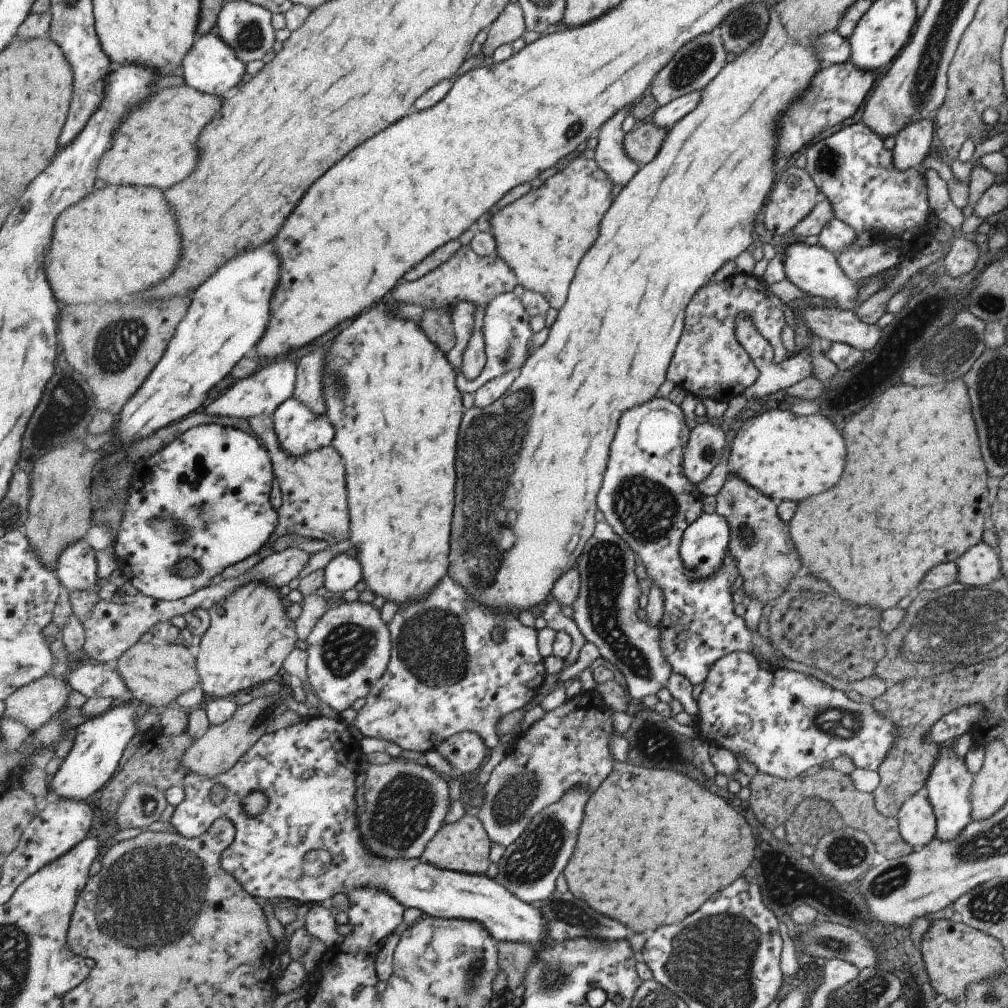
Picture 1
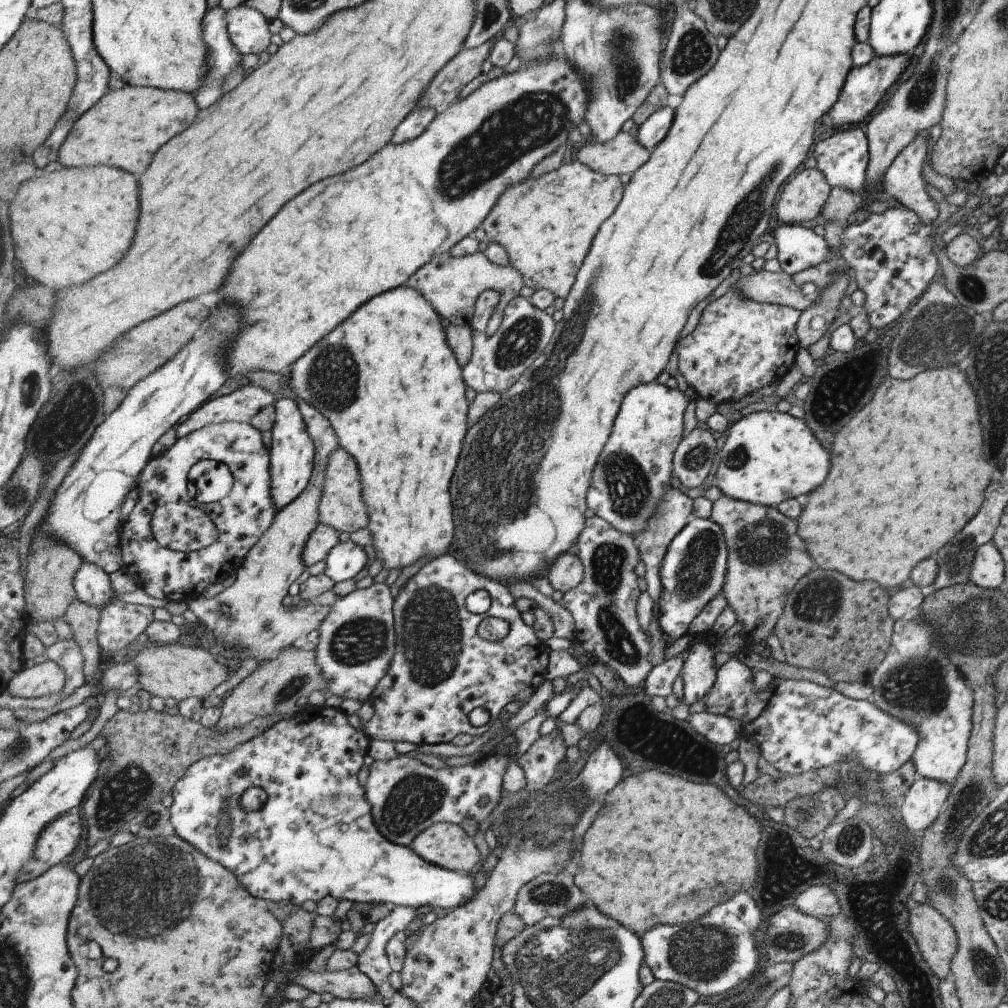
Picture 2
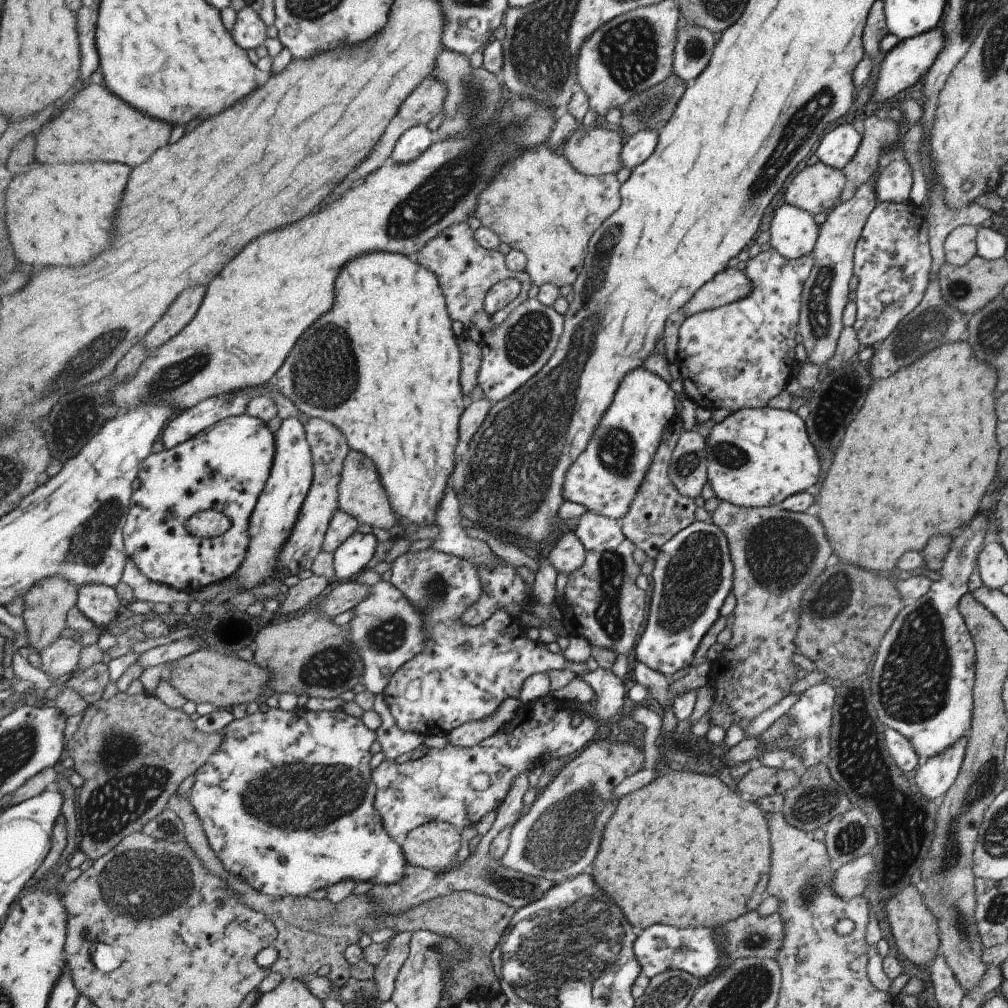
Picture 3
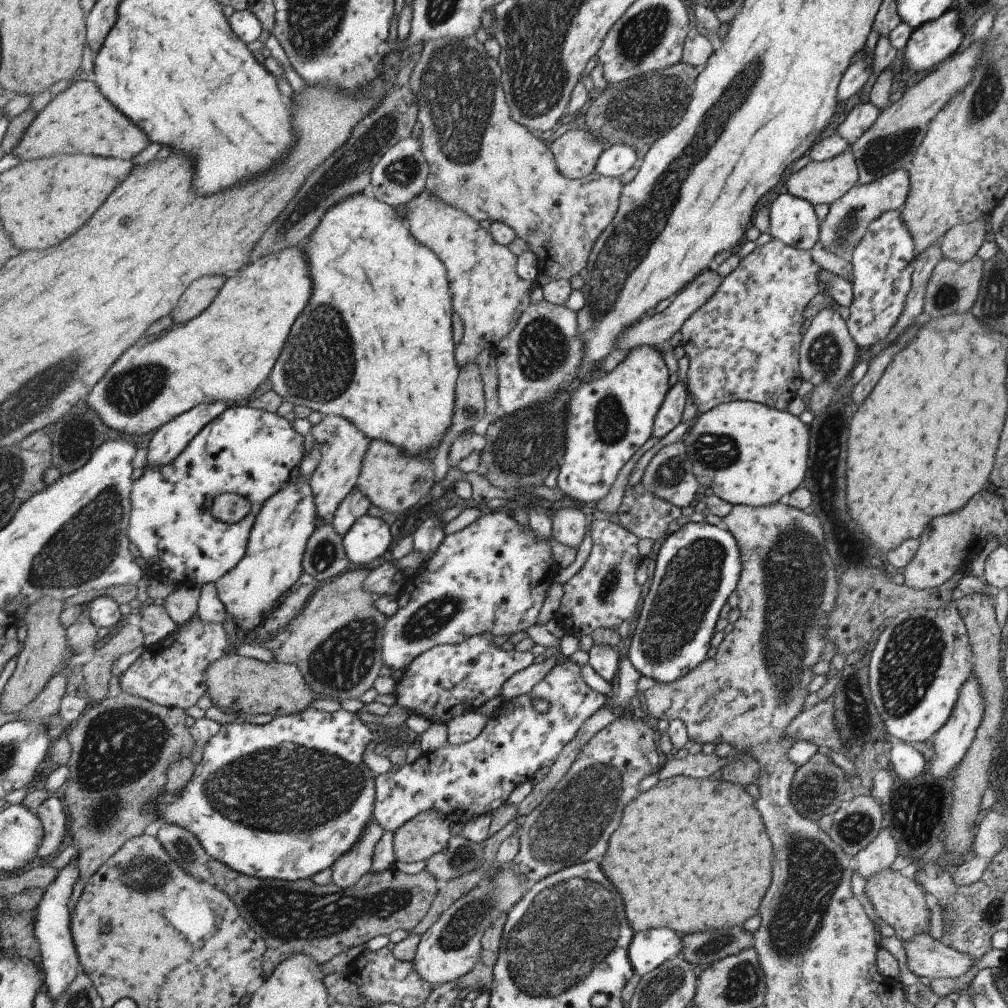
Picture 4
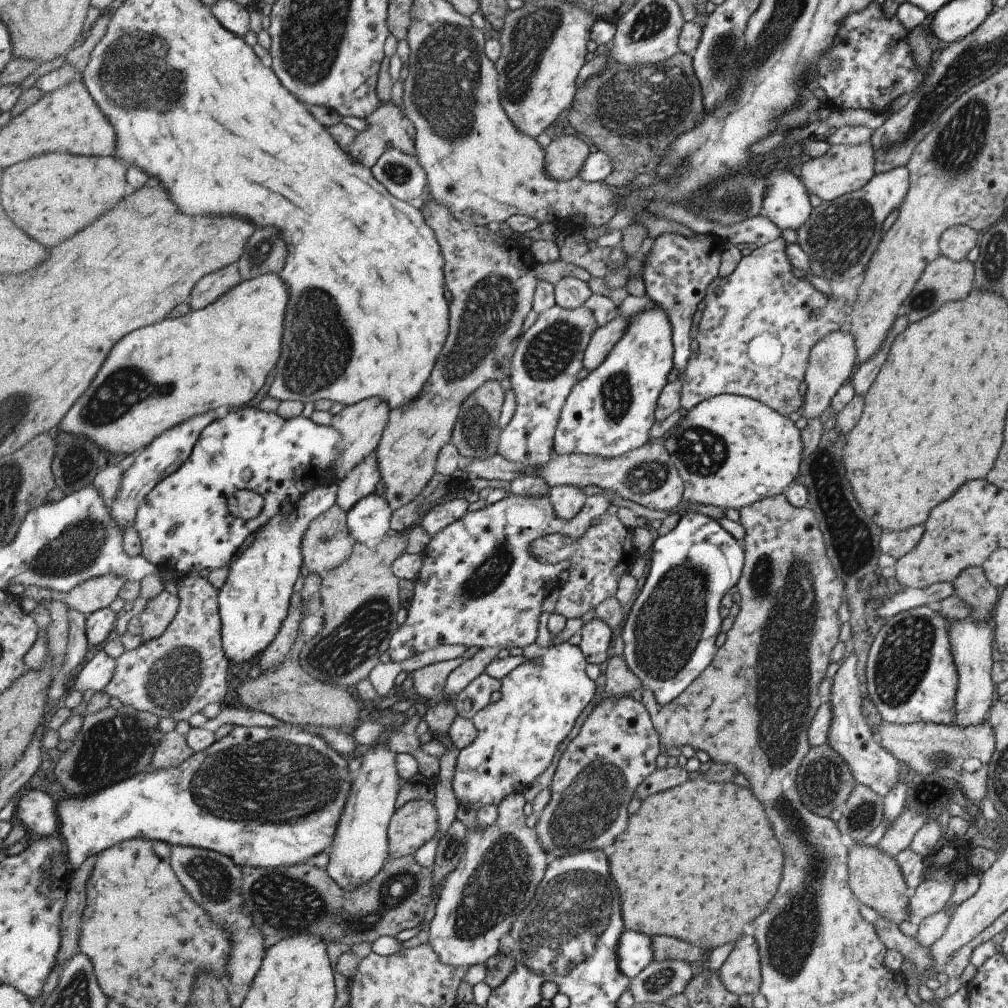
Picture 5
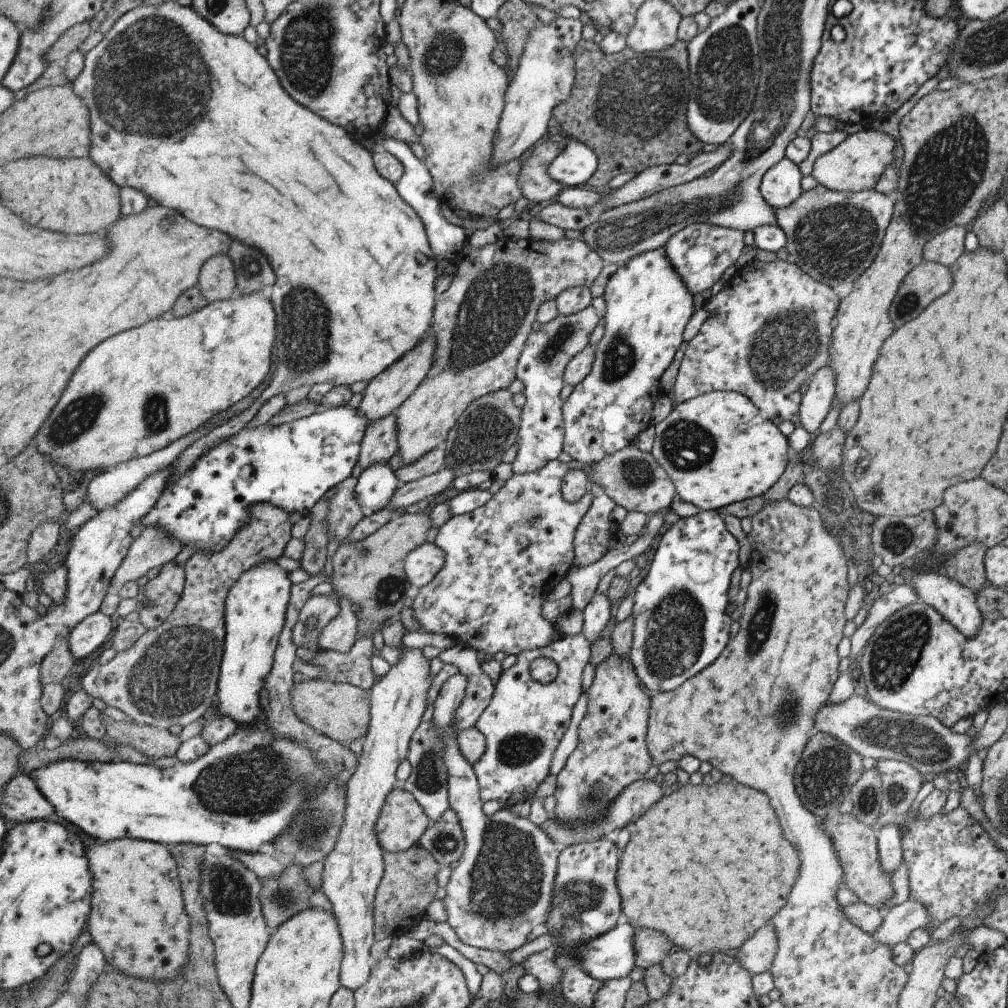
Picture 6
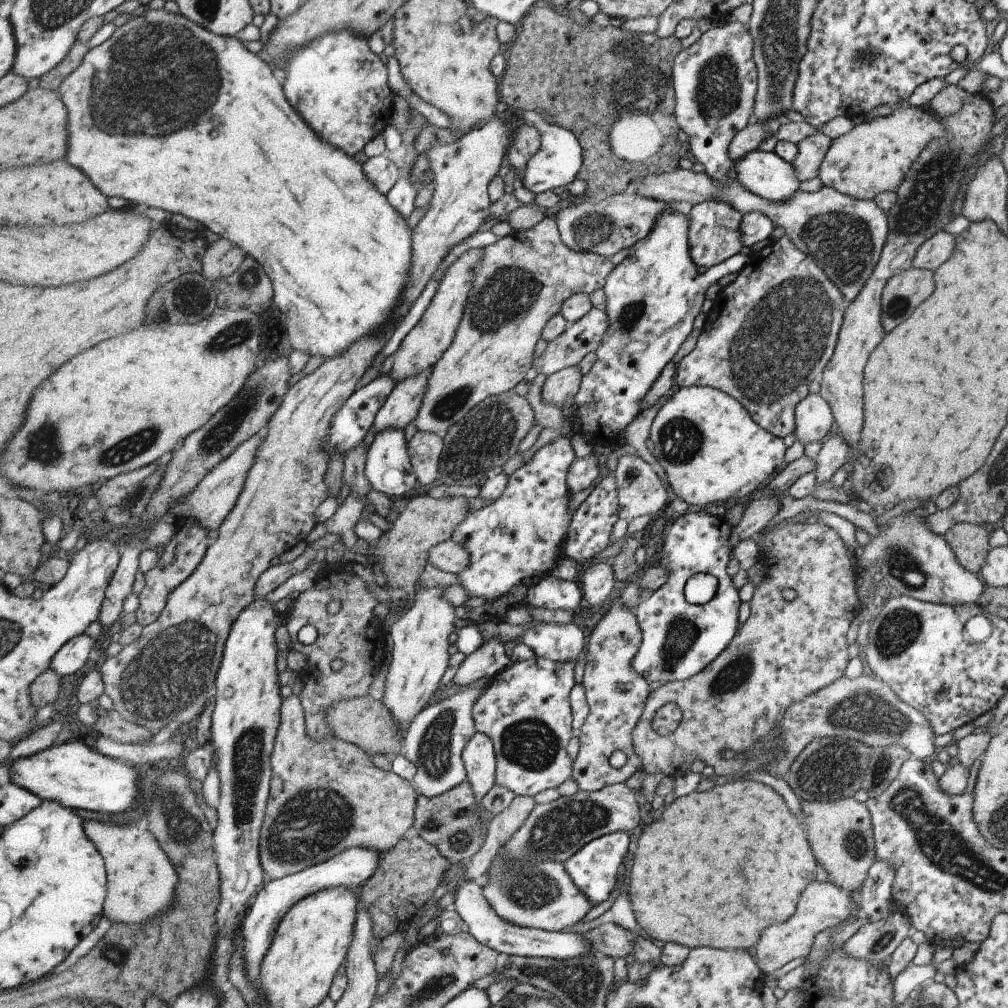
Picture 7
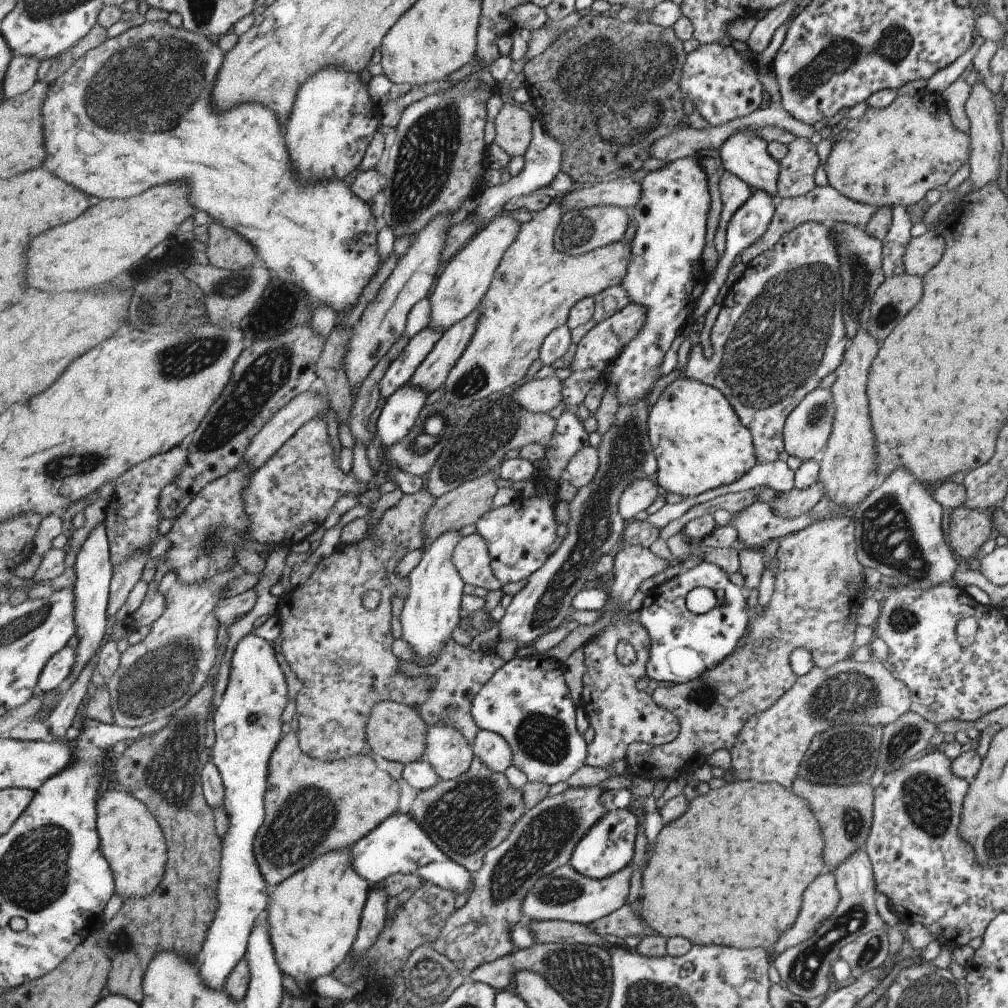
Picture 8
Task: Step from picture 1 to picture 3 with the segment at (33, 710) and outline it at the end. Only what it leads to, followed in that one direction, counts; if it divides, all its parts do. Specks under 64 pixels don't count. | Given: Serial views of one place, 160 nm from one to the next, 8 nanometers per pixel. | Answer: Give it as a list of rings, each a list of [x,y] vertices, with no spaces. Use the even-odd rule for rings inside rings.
[[[78,636],[73,638],[60,638],[55,644],[51,644],[41,652],[41,670],[55,682],[65,680],[75,668],[83,663],[79,660],[79,654],[83,650]]]

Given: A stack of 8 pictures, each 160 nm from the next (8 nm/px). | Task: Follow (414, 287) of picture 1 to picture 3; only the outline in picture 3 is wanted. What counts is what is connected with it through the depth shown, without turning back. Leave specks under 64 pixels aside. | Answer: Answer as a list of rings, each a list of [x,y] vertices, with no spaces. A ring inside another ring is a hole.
[[[467,221],[451,225],[445,233],[435,237],[423,248],[422,252],[419,252],[417,261],[437,273],[452,318],[462,323],[465,332],[471,339],[482,344],[488,333],[500,327],[517,310],[517,307],[529,298],[529,290],[533,288],[534,282],[529,273],[511,270],[506,263],[506,255],[499,250],[481,246],[478,239],[475,238],[475,233],[476,231],[473,231]],[[507,279],[517,279],[522,282],[520,295],[506,307],[490,315],[485,310],[487,294],[495,285]]]

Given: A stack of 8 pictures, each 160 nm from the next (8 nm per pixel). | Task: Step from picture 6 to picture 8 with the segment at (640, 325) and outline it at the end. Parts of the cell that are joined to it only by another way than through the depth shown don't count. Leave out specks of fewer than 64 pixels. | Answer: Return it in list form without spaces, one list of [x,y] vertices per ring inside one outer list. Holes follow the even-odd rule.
[[[696,152],[694,155],[670,161],[642,178],[642,195],[633,208],[637,233],[632,242],[632,261],[621,285],[629,291],[634,303],[648,308],[648,321],[611,368],[602,375],[605,384],[608,385],[610,382],[617,384],[616,398],[619,404],[638,401],[638,398],[646,397],[646,394],[651,392],[661,376],[659,367],[667,350],[671,350],[675,336],[692,318],[697,296],[702,294],[703,272],[699,270],[699,266],[693,266],[693,262],[699,258],[703,250],[705,218],[709,210],[709,190],[697,157],[699,156]]]

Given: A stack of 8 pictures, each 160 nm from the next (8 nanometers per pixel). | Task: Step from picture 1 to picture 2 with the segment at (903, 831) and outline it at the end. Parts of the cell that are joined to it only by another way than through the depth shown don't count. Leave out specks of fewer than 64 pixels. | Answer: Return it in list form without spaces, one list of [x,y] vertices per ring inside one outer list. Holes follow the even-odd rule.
[[[917,776],[898,806],[898,816],[905,828],[913,833],[927,830],[943,809],[951,788],[945,782]]]

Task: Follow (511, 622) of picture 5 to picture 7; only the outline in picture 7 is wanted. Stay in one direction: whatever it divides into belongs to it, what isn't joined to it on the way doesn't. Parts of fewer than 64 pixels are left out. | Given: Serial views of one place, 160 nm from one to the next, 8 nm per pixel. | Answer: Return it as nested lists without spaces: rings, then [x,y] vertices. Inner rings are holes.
[[[566,435],[558,437],[547,443],[534,454],[528,463],[517,469],[510,476],[510,483],[507,490],[505,490],[505,492],[492,505],[471,512],[471,514],[467,517],[467,520],[462,522],[462,525],[458,528],[458,530],[454,532],[454,536],[451,540],[464,544],[469,549],[472,558],[472,565],[466,571],[458,575],[461,579],[460,586],[470,595],[470,597],[472,597],[471,595],[481,595],[489,600],[495,600],[495,598],[499,598],[499,596],[507,594],[507,592],[509,592],[513,586],[517,586],[517,584],[527,584],[529,586],[533,586],[535,583],[540,582],[548,576],[547,572],[549,572],[549,568],[551,568],[552,571],[555,565],[560,561],[558,558],[561,556],[561,553],[563,558],[565,558],[565,547],[563,548],[563,544],[561,546],[561,542],[567,540],[567,534],[569,534],[570,530],[573,528],[573,526],[571,526],[571,521],[573,521],[574,514],[576,512],[575,510],[571,514],[571,492],[568,489],[568,474],[570,472],[571,465],[575,462],[575,459],[575,448],[573,448],[571,436],[567,437]],[[540,624],[529,628],[520,637],[521,643],[528,644],[539,657],[549,657],[554,661],[575,661],[585,652],[585,636],[579,626]]]

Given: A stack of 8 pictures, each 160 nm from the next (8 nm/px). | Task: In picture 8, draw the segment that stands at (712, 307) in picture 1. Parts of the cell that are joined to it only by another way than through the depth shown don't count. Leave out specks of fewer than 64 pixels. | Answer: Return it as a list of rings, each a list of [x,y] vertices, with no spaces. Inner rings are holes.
[[[805,221],[798,224],[795,228],[787,231],[783,236],[777,239],[777,242],[768,248],[765,252],[759,253],[752,258],[744,267],[738,268],[737,277],[728,285],[727,292],[720,303],[721,308],[715,318],[714,324],[709,332],[709,344],[713,349],[713,354],[709,358],[703,356],[701,346],[695,346],[688,353],[687,362],[683,367],[682,375],[688,379],[698,380],[707,383],[717,390],[722,391],[727,402],[731,405],[737,418],[741,424],[749,431],[752,438],[752,446],[754,448],[754,457],[756,464],[773,462],[779,456],[779,452],[784,450],[782,441],[782,430],[784,420],[787,415],[801,402],[801,399],[812,390],[817,389],[819,382],[827,376],[829,372],[839,366],[842,361],[843,353],[847,350],[849,340],[845,336],[842,323],[842,278],[840,276],[840,264],[835,252],[836,230],[833,225],[824,225],[815,221]]]

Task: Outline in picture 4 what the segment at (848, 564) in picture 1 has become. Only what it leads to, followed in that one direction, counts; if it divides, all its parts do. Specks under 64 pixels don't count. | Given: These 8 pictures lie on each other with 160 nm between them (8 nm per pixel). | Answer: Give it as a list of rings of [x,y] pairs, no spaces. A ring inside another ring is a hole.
[[[971,310],[963,314],[947,314],[941,318],[933,318],[925,322],[925,326],[919,328],[913,340],[909,340],[899,354],[891,358],[891,364],[885,368],[883,376],[875,384],[875,388],[869,392],[869,396],[863,400],[863,404],[857,408],[849,422],[849,438],[847,438],[847,508],[853,520],[863,526],[863,532],[875,542],[877,548],[893,548],[897,542],[903,542],[907,538],[915,538],[923,532],[927,522],[939,514],[953,512],[955,508],[961,508],[977,492],[983,489],[987,476],[993,468],[993,450],[997,446],[997,438],[1003,426],[1005,418],[1005,354],[1007,354],[1007,338],[1003,334],[995,334],[993,330],[979,324],[979,320],[973,318]]]

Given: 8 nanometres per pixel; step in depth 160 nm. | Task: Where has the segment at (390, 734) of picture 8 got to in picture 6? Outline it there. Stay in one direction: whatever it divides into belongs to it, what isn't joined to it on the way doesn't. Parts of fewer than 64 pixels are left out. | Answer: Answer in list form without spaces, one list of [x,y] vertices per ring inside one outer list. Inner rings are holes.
[[[307,678],[293,686],[291,704],[295,714],[320,733],[335,739],[344,745],[351,744],[357,738],[364,739],[370,729],[372,700],[370,691],[361,690],[347,683],[333,683],[329,680]]]

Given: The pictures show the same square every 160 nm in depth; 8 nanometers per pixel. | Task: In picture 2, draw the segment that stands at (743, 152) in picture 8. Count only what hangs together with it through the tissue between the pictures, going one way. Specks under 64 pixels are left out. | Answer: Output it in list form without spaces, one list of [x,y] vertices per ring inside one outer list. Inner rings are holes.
[[[810,225],[781,226],[773,230],[771,239],[777,246],[780,270],[791,277],[801,270],[817,266],[828,258],[829,248]]]

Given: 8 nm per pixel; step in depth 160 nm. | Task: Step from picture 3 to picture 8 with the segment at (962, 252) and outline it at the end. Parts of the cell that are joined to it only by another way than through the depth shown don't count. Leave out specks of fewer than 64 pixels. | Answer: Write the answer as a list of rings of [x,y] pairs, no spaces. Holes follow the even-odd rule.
[[[930,231],[911,238],[902,256],[903,272],[923,276],[941,258],[943,244],[943,238]]]

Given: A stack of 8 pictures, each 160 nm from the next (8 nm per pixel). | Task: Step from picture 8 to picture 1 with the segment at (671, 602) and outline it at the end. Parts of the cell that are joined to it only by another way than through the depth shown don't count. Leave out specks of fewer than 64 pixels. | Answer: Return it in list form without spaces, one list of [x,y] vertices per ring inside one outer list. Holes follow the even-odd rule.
[[[702,514],[683,535],[682,556],[691,578],[711,578],[728,550],[729,526],[722,515]]]

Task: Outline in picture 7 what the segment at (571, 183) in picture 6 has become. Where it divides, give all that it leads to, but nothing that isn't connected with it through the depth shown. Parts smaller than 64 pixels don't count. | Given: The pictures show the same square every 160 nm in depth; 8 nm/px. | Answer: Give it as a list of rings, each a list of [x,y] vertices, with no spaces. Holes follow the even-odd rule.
[[[519,108],[519,110],[513,111],[519,119],[535,126],[541,138],[541,148],[539,148],[537,154],[534,154],[534,157],[530,158],[526,173],[522,178],[522,186],[538,195],[545,191],[555,190],[555,188],[563,188],[563,186],[567,186],[577,179],[584,163],[584,148],[576,134],[569,128],[557,125],[556,122],[544,121],[541,115],[536,113],[536,110]]]

